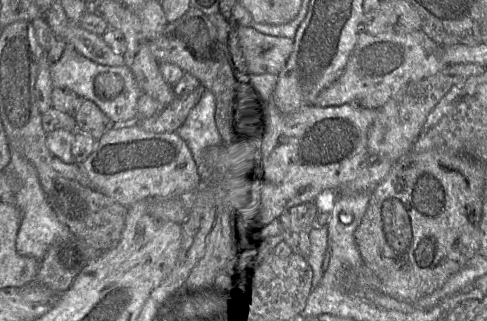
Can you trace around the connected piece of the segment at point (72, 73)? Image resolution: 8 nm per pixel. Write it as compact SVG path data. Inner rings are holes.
M67 43L60 60L50 66L54 87L70 89L80 98L89 101L92 98L96 103L111 103L112 94L96 86L99 84L97 77L101 74L111 74L111 71L82 56L70 43Z

